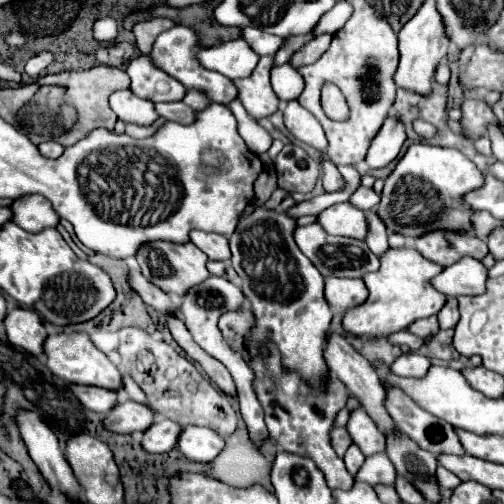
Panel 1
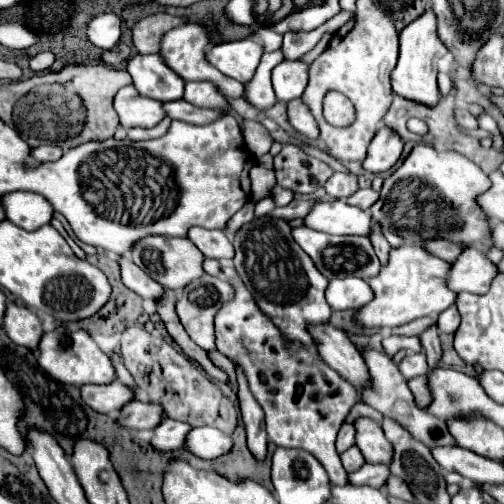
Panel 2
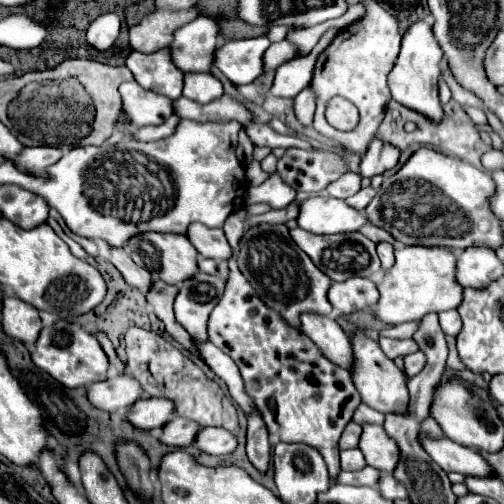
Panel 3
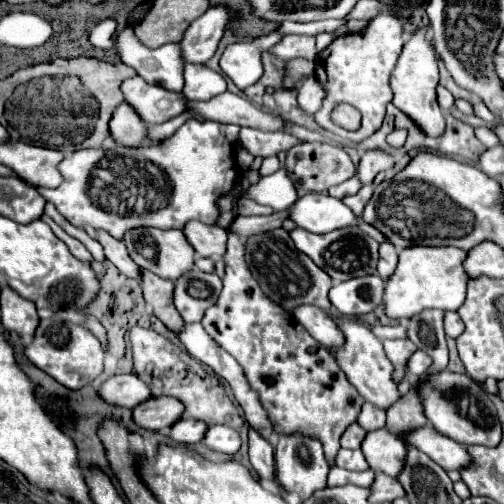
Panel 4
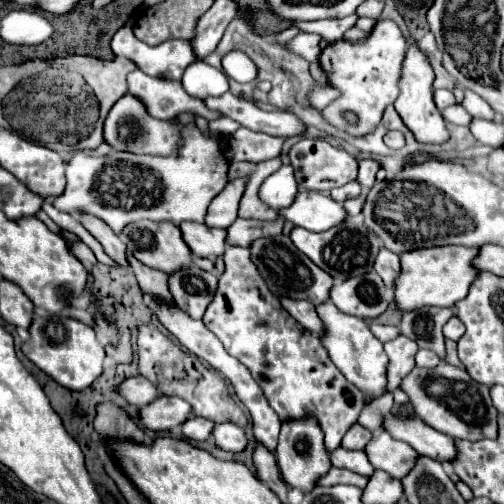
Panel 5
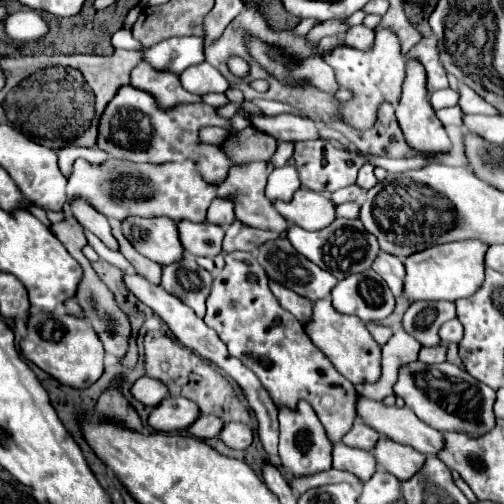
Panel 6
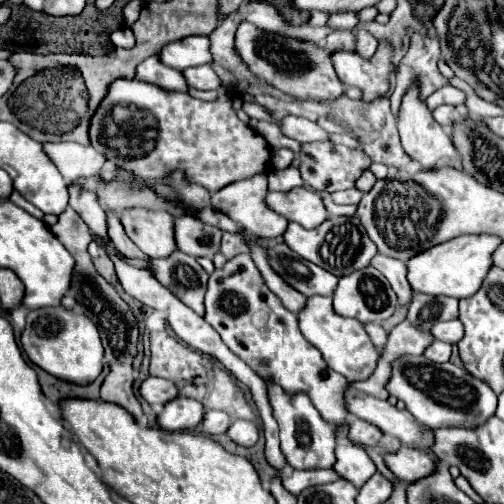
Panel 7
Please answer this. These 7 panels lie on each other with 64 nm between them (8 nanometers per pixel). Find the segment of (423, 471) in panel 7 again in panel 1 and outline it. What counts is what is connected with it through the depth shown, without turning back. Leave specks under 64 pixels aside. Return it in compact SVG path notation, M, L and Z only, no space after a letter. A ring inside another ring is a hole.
M362 408L352 412L348 420L348 432L354 444L358 444L366 456L386 450L386 436L380 432L376 422Z

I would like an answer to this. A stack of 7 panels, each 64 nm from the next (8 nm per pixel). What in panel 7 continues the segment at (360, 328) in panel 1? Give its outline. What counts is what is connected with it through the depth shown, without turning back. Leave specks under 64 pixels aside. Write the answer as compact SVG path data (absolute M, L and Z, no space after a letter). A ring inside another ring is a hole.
M466 234L420 252L418 256L408 260L408 280L412 284L412 290L432 296L440 294L452 298L472 296L482 286L488 268L492 268L492 252L500 244L502 240L492 234Z

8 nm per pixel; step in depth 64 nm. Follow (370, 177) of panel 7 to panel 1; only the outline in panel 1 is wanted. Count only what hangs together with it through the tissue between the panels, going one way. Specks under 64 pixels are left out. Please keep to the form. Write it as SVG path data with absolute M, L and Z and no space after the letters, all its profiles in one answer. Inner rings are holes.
M394 116L386 118L368 148L368 154L366 154L368 168L378 170L378 168L384 168L390 162L394 162L402 150L404 140L406 140L404 126Z

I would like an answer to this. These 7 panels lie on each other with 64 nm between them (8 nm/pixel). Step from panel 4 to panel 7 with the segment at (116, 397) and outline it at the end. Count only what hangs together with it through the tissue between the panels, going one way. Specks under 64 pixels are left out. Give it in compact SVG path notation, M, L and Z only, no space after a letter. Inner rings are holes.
M150 376L148 380L142 382L140 394L146 398L146 402L150 406L162 406L178 396L178 388L176 388L176 384L172 384L172 380Z

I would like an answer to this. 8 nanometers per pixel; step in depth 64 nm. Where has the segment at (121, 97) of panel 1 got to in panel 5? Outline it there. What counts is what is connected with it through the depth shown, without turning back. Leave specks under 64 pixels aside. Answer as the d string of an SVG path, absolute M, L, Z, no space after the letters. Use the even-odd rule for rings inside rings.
M140 68L130 72L128 90L134 96L138 96L146 104L148 112L158 120L170 120L186 110L192 110L192 112L204 116L206 120L220 118L218 112L212 112L206 108L204 100L188 96L178 80L148 76L148 74L140 72Z

